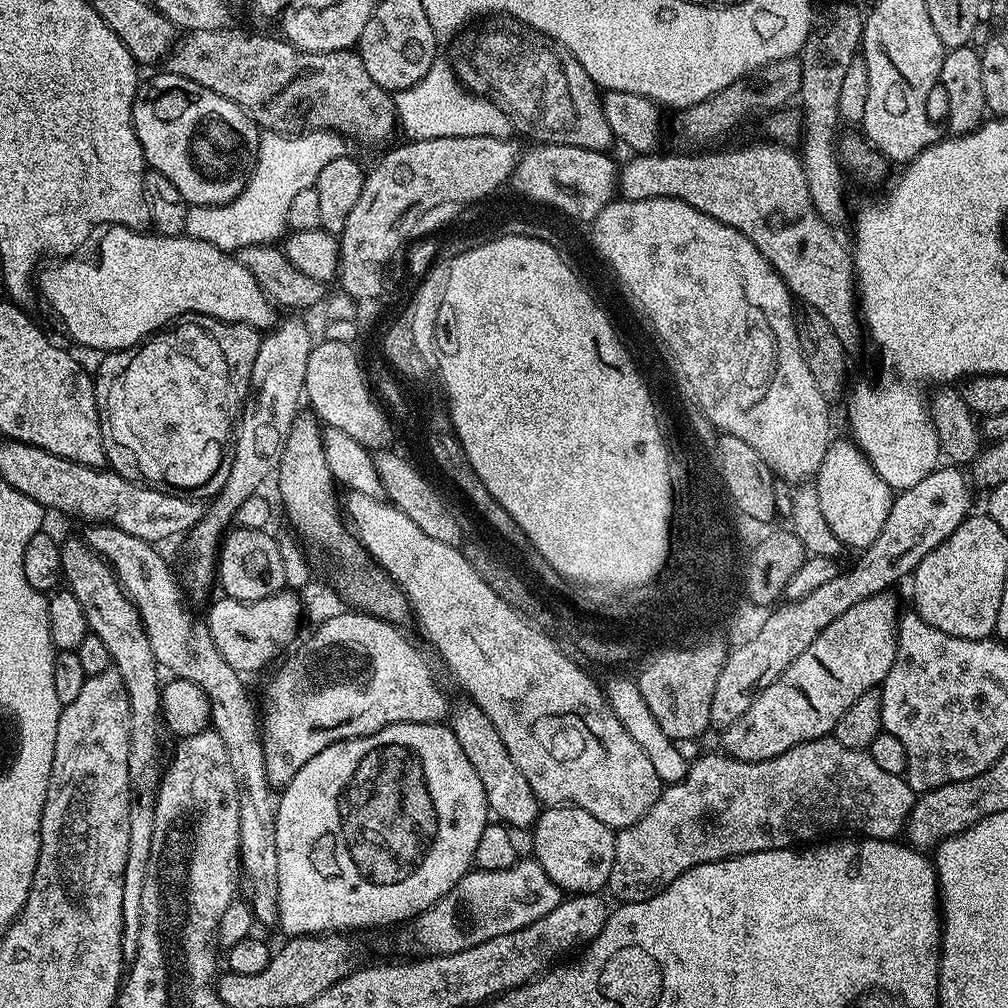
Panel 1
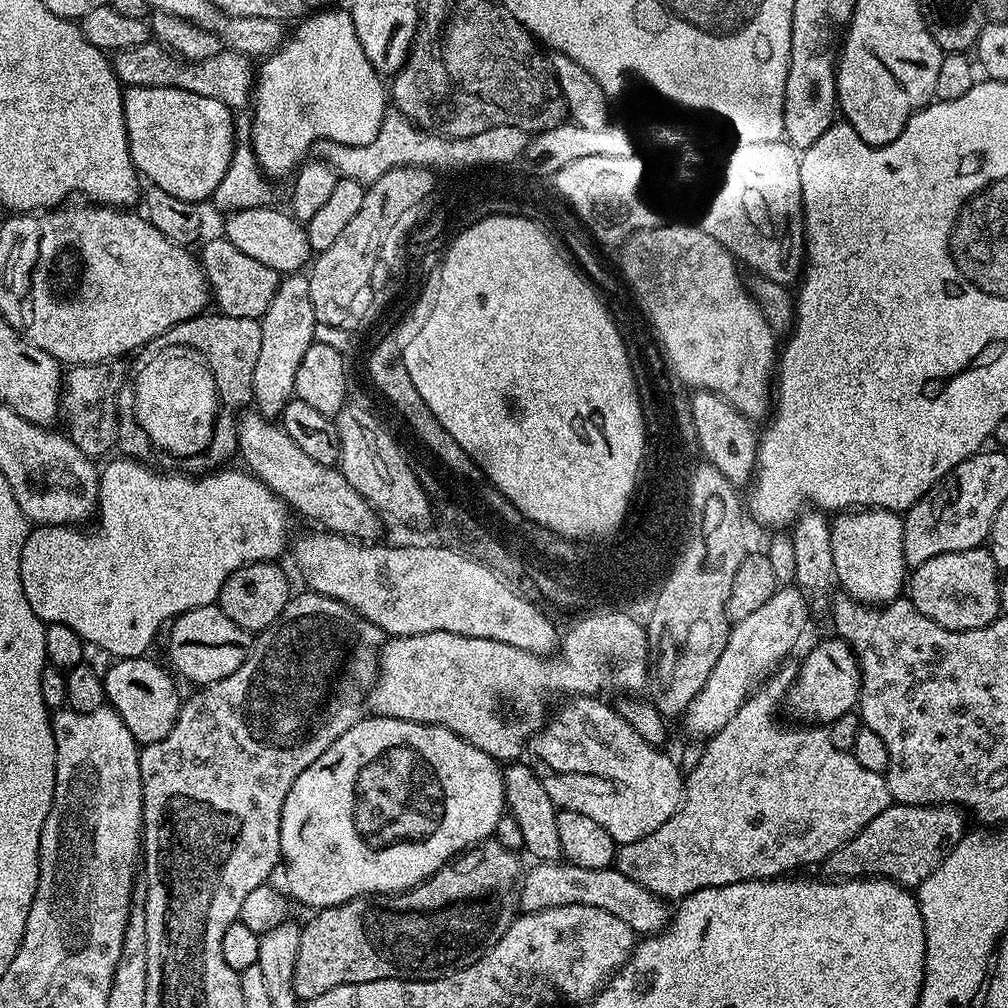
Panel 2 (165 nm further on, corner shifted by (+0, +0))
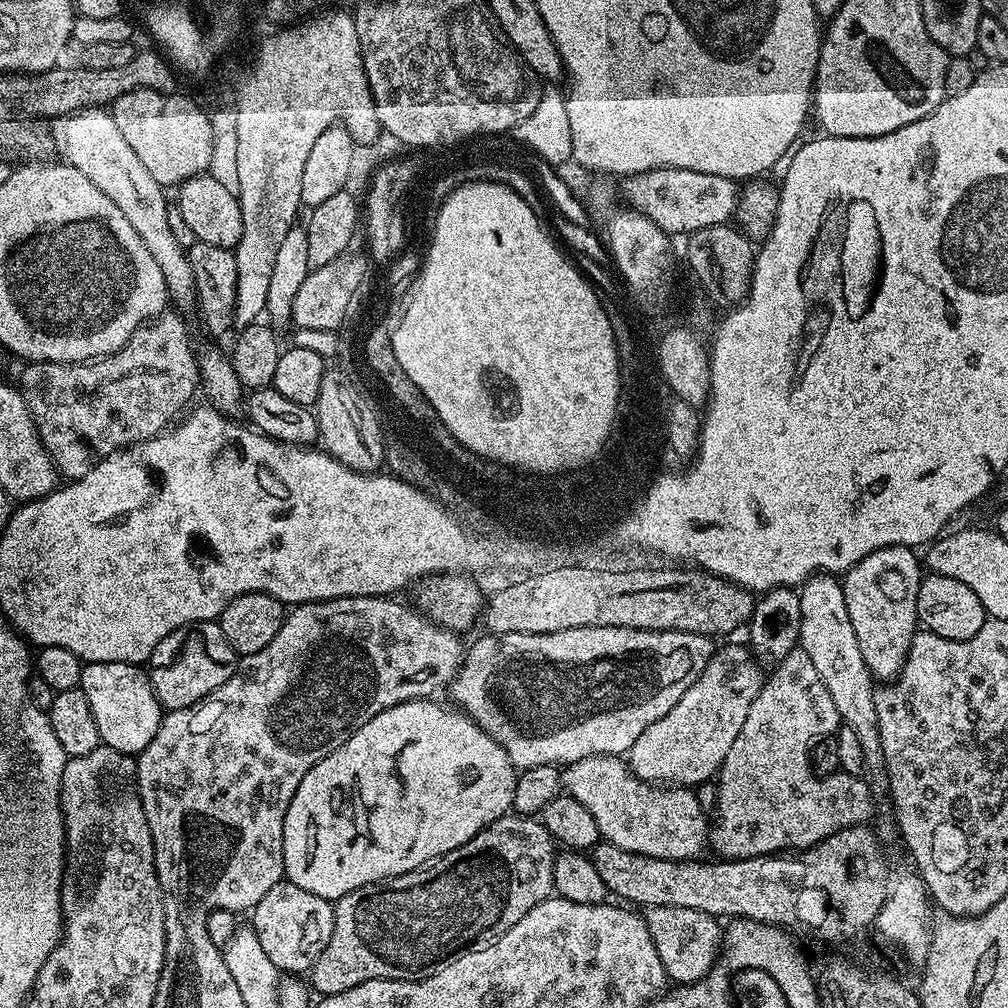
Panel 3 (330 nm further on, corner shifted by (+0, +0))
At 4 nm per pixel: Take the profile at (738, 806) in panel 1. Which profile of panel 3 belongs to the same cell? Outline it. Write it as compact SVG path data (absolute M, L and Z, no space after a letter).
M798 646L794 650L790 650L790 654L786 654L786 658L780 660L775 667L767 673L766 679L763 684L760 686L760 693L754 698L754 702L750 702L750 710L746 713L746 722L742 722L742 730L738 730L738 738L734 738L734 746L730 746L730 754L726 754L726 758L720 764L720 770L718 773L718 781L720 780L720 785L716 788L716 820L714 816L714 823L710 828L710 848L711 851L716 851L715 855L717 857L726 859L726 860L745 860L751 856L770 856L773 854L784 854L789 850L799 850L801 848L809 848L814 846L818 842L822 842L826 838L830 838L830 834L834 834L838 830L843 828L849 828L855 824L864 824L867 821L867 816L872 812L872 799L874 799L874 793L870 787L869 781L867 779L852 776L849 772L843 770L835 772L832 776L817 776L816 771L812 769L812 763L810 762L810 754L812 753L812 748L816 744L817 740L822 736L831 736L841 727L842 721L840 715L838 714L838 709L834 706L834 701L830 698L830 690L826 690L826 682L822 682L822 677L818 675L818 670L814 666L814 661L810 659L810 654L806 654L806 650L802 650Z

